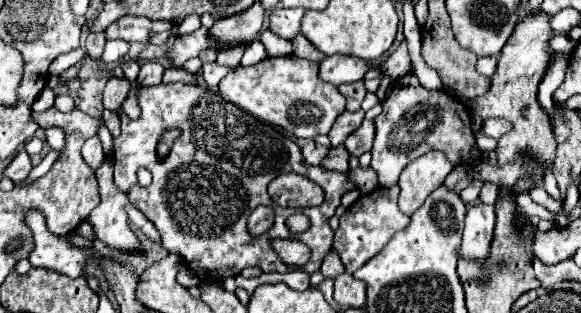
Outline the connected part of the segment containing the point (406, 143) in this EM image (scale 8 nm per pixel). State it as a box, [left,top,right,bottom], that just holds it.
[370,86,474,186]

